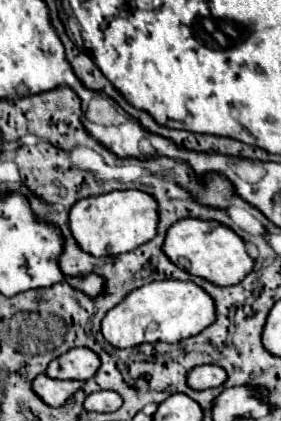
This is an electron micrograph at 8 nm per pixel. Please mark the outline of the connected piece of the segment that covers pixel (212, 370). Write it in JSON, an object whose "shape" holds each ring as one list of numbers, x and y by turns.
{"shape":[[208,364,208,366,196,366,188,372,188,386,192,390,206,390,206,388,216,388,224,384,226,372,220,366]]}

